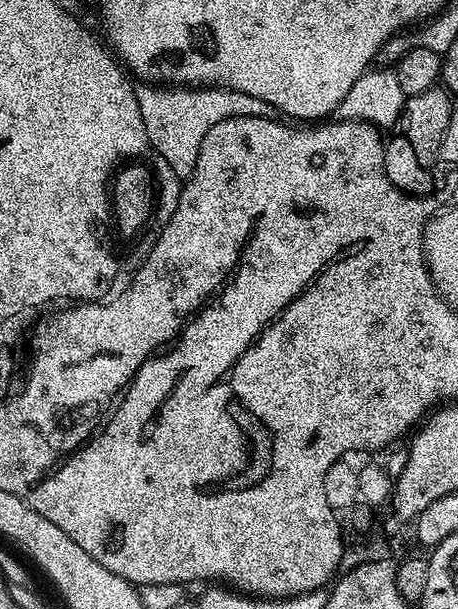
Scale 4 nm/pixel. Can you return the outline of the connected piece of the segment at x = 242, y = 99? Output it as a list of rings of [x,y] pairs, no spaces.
[[[141,83],[136,86],[136,91],[139,115],[143,115],[149,149],[163,155],[171,171],[175,171],[175,175],[182,179],[193,176],[203,135],[207,135],[215,123],[236,117],[268,117],[271,113],[263,99],[255,99],[255,95],[247,95],[243,91],[212,87],[170,87],[164,83]]]

